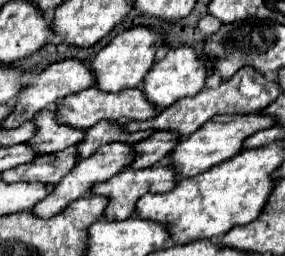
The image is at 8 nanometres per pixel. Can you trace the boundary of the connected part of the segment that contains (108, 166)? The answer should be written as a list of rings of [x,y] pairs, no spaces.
[[[112,142],[112,144],[106,144],[104,148],[98,148],[98,152],[96,152],[94,156],[80,160],[80,162],[76,164],[76,168],[74,168],[66,178],[62,178],[62,182],[58,182],[58,184],[54,186],[54,192],[52,192],[50,196],[46,196],[46,200],[42,200],[42,204],[38,204],[38,206],[32,208],[32,212],[34,212],[36,216],[46,216],[46,218],[52,218],[52,216],[64,212],[74,200],[84,198],[84,196],[90,196],[90,194],[92,194],[92,184],[96,184],[96,182],[106,182],[106,180],[110,180],[112,176],[116,176],[118,172],[130,168],[132,162],[134,162],[134,158],[136,158],[136,150],[134,150],[132,144]]]

